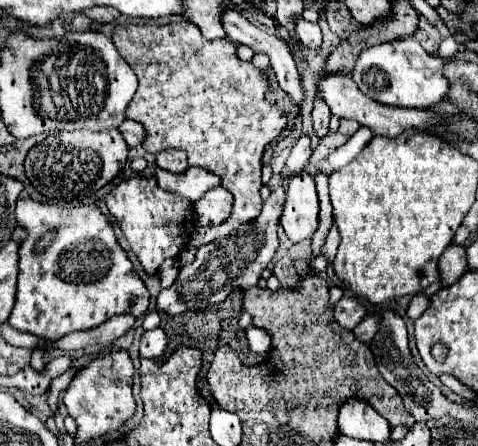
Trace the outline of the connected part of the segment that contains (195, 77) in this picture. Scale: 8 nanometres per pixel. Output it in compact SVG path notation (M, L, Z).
M164 22L164 24L128 24L116 26L112 32L112 42L118 48L120 56L132 66L134 74L138 76L138 90L128 104L126 118L140 122L144 126L146 138L142 148L150 154L158 154L160 150L176 148L188 152L188 164L212 170L214 174L222 176L222 186L228 188L234 196L234 210L232 216L222 222L220 226L194 227L188 244L190 246L204 246L216 238L228 236L244 222L256 218L262 210L260 200L260 176L262 176L262 154L264 148L280 136L282 130L288 128L285 113L264 98L268 90L268 76L266 70L256 68L252 62L244 62L236 56L234 42L228 38L224 40L206 40L202 38L200 30L186 22Z

